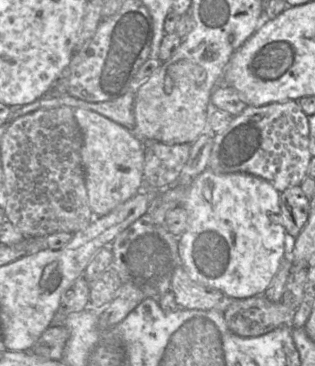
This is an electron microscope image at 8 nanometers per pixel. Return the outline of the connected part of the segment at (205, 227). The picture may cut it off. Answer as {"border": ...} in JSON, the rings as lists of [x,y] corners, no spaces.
{"border":[[[208,167],[193,181],[181,205],[188,214],[188,227],[178,238],[178,252],[189,277],[233,299],[262,295],[285,257],[286,230],[282,224],[280,192],[252,174],[222,174]]]}

